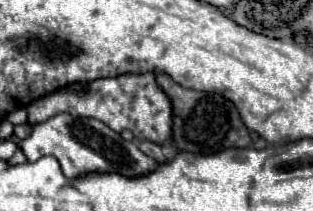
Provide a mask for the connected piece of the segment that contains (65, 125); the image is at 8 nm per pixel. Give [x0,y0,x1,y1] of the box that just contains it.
[20,113,156,177]

